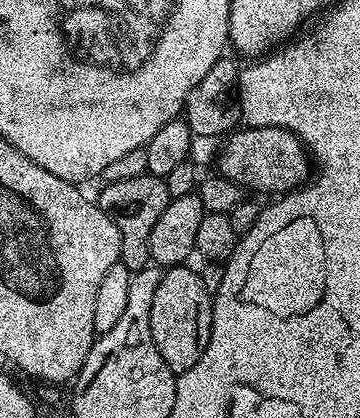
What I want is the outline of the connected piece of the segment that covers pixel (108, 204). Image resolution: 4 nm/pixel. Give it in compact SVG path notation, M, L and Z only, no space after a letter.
M150 172L138 175L134 179L110 181L98 196L98 204L104 214L118 227L120 236L119 264L128 268L131 274L149 268L150 265L150 231L154 231L154 223L158 223L158 215L166 211L170 200L165 178L156 177Z

